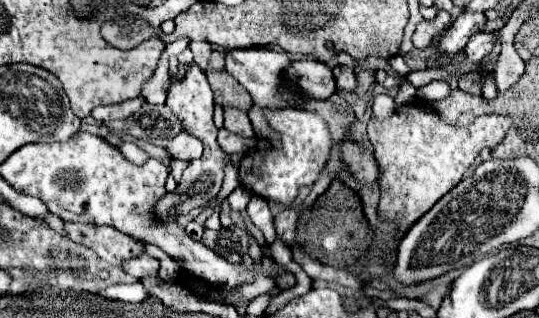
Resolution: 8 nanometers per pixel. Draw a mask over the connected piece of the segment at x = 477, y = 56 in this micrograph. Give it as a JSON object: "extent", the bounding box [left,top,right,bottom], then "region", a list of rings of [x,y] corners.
{"extent":[465,33,497,63],"region":[[[477,33],[475,37],[469,39],[469,45],[465,45],[465,57],[473,63],[479,63],[487,53],[491,53],[493,45],[497,41],[497,35],[495,33]]]}

